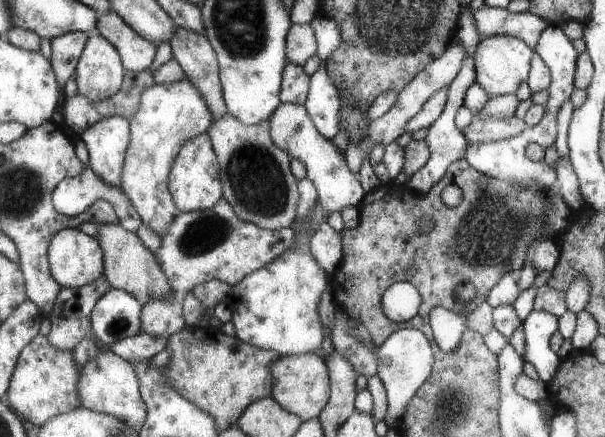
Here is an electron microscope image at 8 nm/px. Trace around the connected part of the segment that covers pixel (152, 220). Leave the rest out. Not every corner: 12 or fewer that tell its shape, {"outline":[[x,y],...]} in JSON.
{"outline":[[188,76],[154,82],[129,119],[119,187],[160,237],[169,175],[214,112]]}

